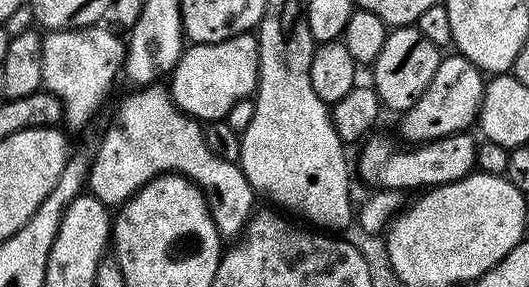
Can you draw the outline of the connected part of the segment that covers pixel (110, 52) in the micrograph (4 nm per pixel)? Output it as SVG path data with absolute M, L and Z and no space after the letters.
M105 25L76 29L53 29L41 41L41 86L61 101L66 128L85 127L105 103L125 61L125 43Z

